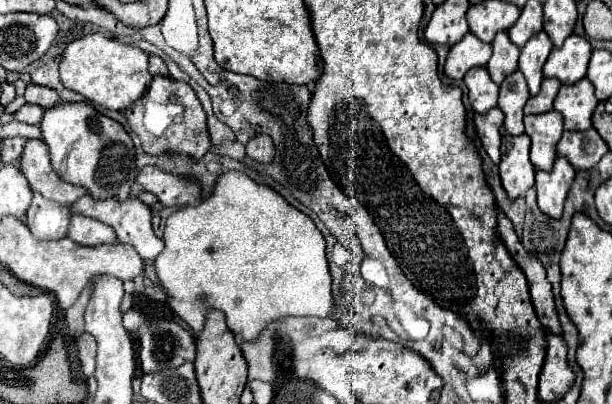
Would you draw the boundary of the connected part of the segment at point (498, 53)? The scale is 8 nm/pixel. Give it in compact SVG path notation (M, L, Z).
M499 32L499 36L495 36L491 46L493 46L493 56L487 64L487 70L493 78L493 82L501 84L505 80L505 76L509 76L511 72L517 70L519 48L515 44L511 44L507 32Z

